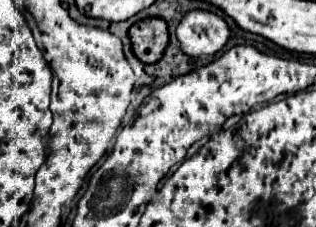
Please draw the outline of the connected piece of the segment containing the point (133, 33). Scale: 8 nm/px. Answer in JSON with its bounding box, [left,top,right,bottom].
[128,19,168,63]

